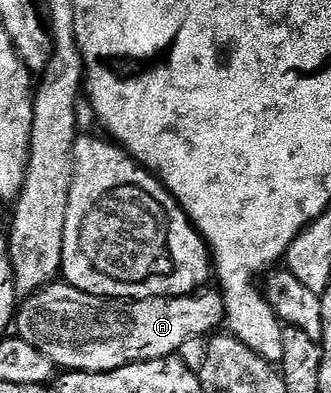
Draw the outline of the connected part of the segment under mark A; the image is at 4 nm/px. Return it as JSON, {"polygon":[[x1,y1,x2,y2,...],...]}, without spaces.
{"polygon":[[56,280,50,286,43,287,37,293,32,294,30,298,22,299,21,305,17,310,17,334,24,338,33,348,41,351,48,360,57,368,62,368,67,372,86,372,89,374,105,374,109,370,116,370,122,366,128,366,134,362,148,362,158,358,170,358,178,355,186,342,194,338,203,338,216,333,218,326,222,327,225,322,225,309,223,307,223,296,218,289,204,288,193,294,183,294,179,298,136,298,128,300,125,298,102,298,81,292,77,288,68,286,66,281]]}

